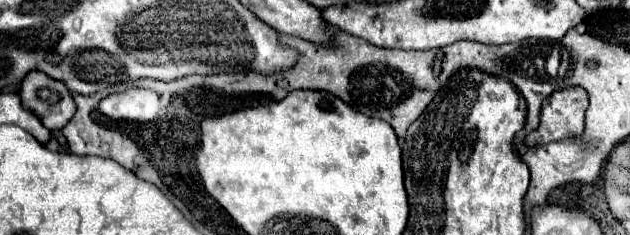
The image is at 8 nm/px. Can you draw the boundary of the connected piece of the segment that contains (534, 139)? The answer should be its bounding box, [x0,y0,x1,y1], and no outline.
[525,87,589,147]

